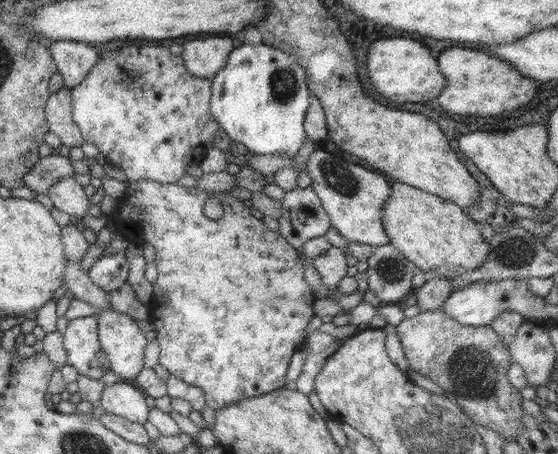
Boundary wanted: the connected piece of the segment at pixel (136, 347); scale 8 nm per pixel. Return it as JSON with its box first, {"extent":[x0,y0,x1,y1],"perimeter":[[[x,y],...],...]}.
{"extent":[96,307,148,382],"perimeter":[[[112,307],[96,314],[102,349],[110,359],[110,369],[122,381],[134,382],[144,368],[148,338],[140,329],[138,320]]]}

